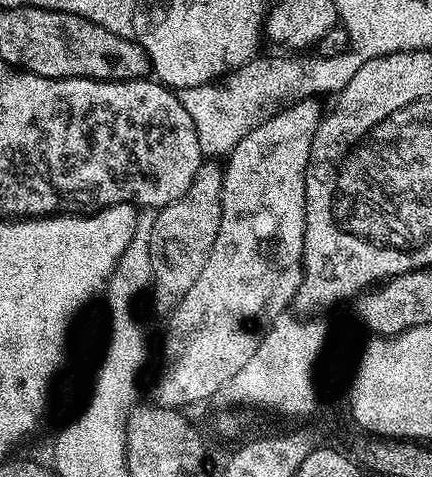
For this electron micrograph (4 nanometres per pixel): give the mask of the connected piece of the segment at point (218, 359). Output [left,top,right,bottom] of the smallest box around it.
[156,97,324,409]

